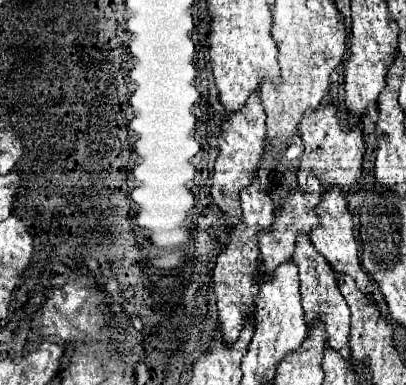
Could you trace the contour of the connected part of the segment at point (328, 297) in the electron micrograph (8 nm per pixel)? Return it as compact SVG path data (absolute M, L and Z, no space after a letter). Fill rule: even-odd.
M298 234L292 260L300 268L300 292L302 292L302 308L306 312L306 324L312 326L314 318L322 318L324 326L326 326L326 334L328 334L328 344L340 356L348 358L350 356L350 346L348 346L348 340L350 340L350 308L338 290L336 272L332 272L332 268L328 268L328 262L324 260L324 256L320 256L320 252L316 252L316 248L312 248L308 234Z

